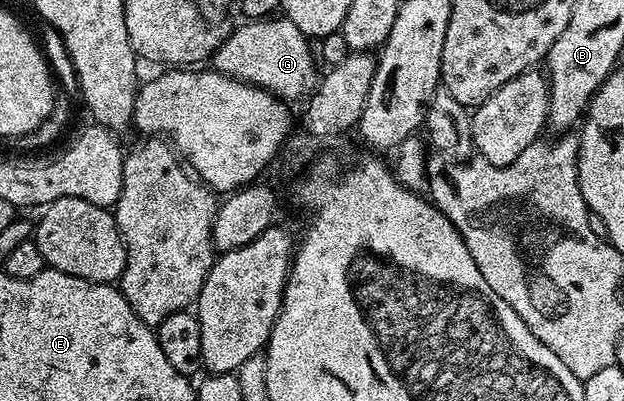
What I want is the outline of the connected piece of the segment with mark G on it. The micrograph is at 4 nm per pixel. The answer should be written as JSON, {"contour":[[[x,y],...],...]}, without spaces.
{"contour":[[[280,16],[252,20],[242,25],[231,35],[229,33],[213,53],[212,64],[216,70],[290,102],[313,93],[318,83],[318,71],[310,50],[311,43],[296,24]]]}

